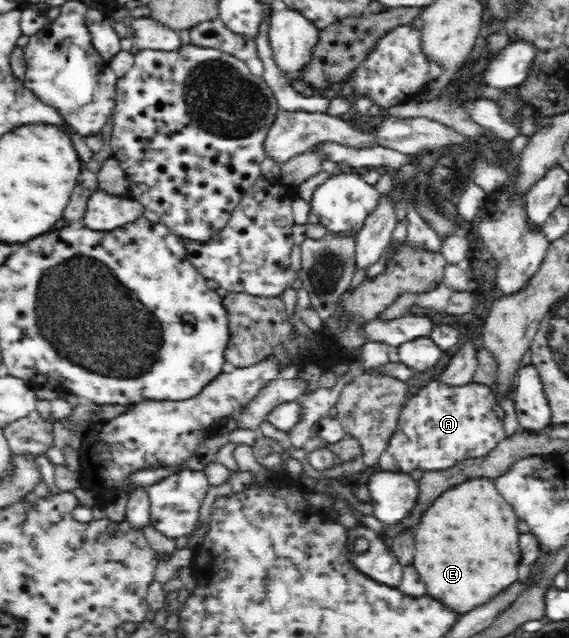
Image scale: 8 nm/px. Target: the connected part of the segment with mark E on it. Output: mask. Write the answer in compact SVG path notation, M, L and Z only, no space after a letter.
M473 477L448 487L424 511L413 531L415 554L412 565L426 584L427 594L461 614L487 602L518 576L518 531L520 519L503 498L493 479Z

